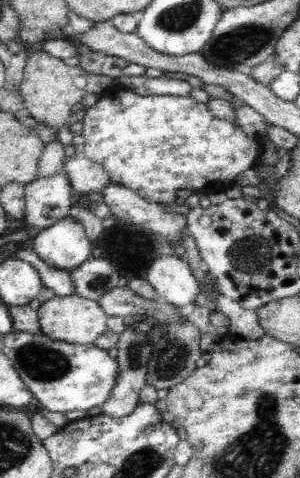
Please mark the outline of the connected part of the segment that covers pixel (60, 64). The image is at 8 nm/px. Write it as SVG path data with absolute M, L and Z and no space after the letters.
M32 46L28 48L19 92L32 118L59 130L72 113L72 107L80 103L85 95L101 95L112 86L114 86L112 77L90 74L84 69L80 69L78 65L64 63L60 57L52 56L44 49L40 50L37 46Z

